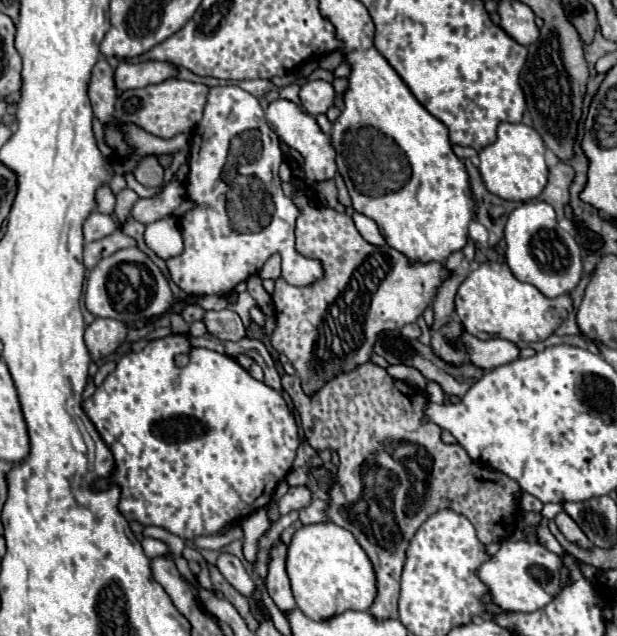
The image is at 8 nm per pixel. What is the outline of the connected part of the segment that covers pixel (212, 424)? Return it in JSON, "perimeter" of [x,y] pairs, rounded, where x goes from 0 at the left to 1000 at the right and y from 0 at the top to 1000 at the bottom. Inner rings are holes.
{"perimeter":[[[272,527],[253,536],[243,536],[227,555],[207,555],[201,558],[191,571],[188,580],[169,596],[169,602],[156,612],[156,618],[149,621],[149,631],[136,631],[136,646],[146,656],[146,662],[156,668],[162,687],[169,690],[169,697],[178,703],[178,709],[185,712],[188,722],[188,741],[182,747],[182,756],[194,763],[198,781],[191,791],[194,807],[207,816],[207,819],[224,819],[230,825],[256,825],[272,832],[276,838],[295,844],[295,847],[318,847],[327,841],[350,841],[357,838],[366,825],[373,822],[386,822],[395,813],[415,807],[418,800],[431,797],[444,778],[444,769],[451,763],[454,753],[460,753],[473,734],[473,725],[480,719],[480,706],[486,700],[483,690],[483,671],[480,662],[460,631],[460,624],[438,612],[434,605],[428,605],[425,599],[415,599],[382,564],[331,549],[331,546],[314,546],[305,533],[305,527]],[[288,555],[301,555],[308,561],[301,577],[285,577],[282,574],[282,558]]]}

